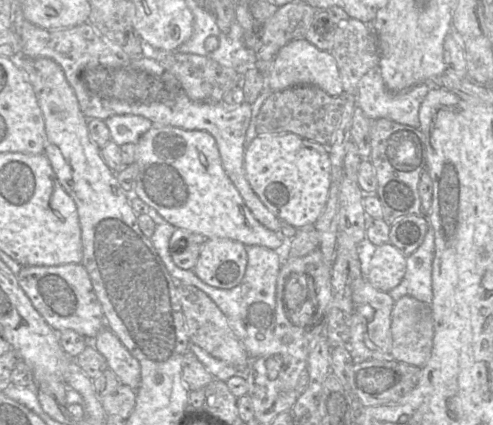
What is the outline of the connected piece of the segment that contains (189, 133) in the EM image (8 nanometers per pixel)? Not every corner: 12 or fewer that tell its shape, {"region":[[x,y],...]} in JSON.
{"region":[[155,126],[132,196],[176,229],[271,250],[206,131]]}

